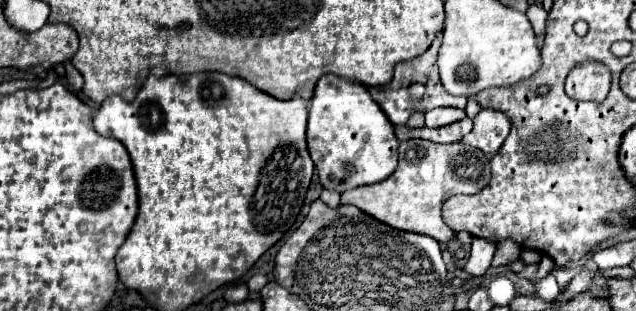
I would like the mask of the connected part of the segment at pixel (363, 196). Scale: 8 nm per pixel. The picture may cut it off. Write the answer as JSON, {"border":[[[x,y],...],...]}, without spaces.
{"border":[[[404,140],[400,142],[400,162],[396,172],[384,182],[358,186],[342,194],[342,204],[360,206],[362,212],[376,220],[406,232],[426,234],[438,242],[448,244],[454,232],[442,222],[440,208],[448,196],[476,194],[490,180],[490,158],[462,142],[436,144],[430,140]]]}

